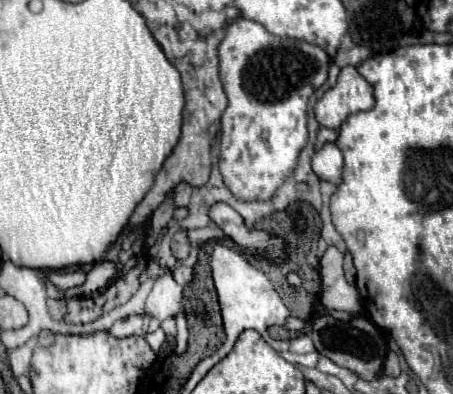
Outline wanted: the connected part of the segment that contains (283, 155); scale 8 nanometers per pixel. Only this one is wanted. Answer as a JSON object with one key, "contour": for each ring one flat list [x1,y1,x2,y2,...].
{"contour":[[238,17,234,19,218,47,220,79,228,95,228,107,222,115,222,145,220,145,220,173,226,187,238,199,270,199,282,181,294,171,296,157,308,139,306,103,308,97,328,77,330,57,324,49,306,41,278,37,266,31,264,25]]}

